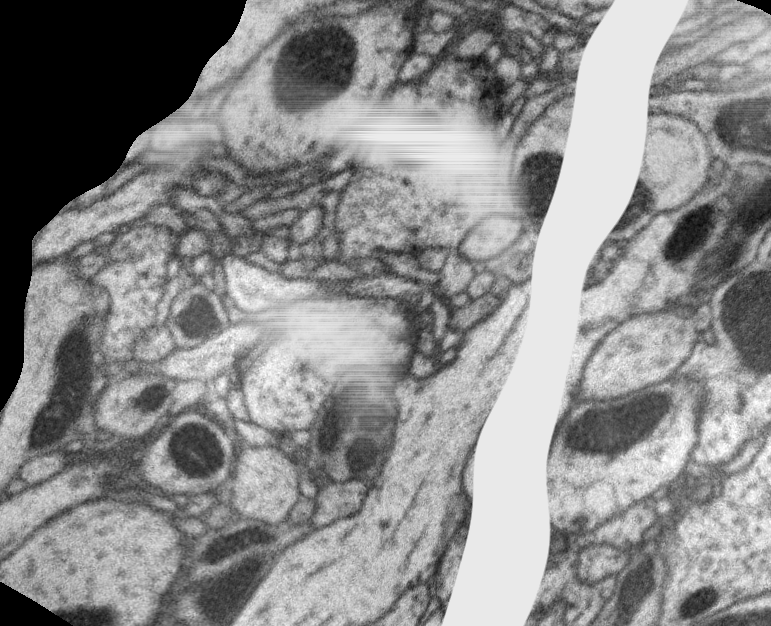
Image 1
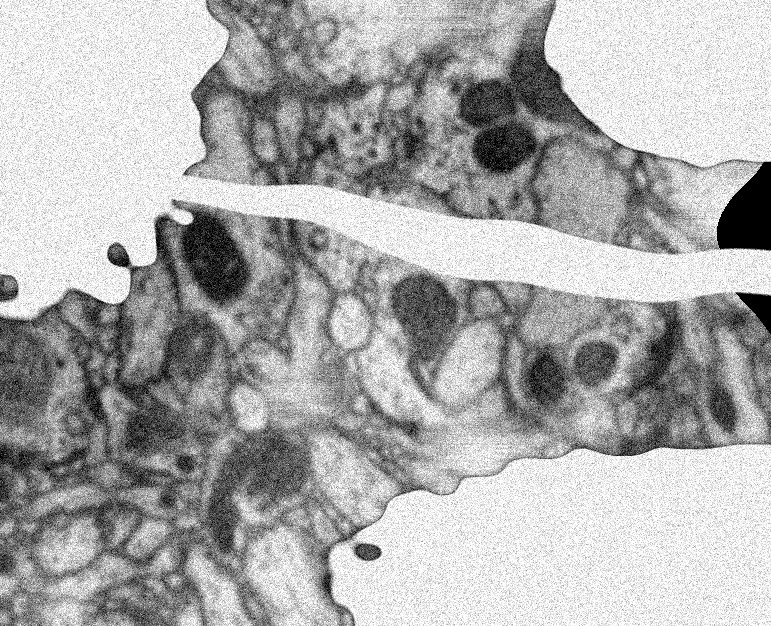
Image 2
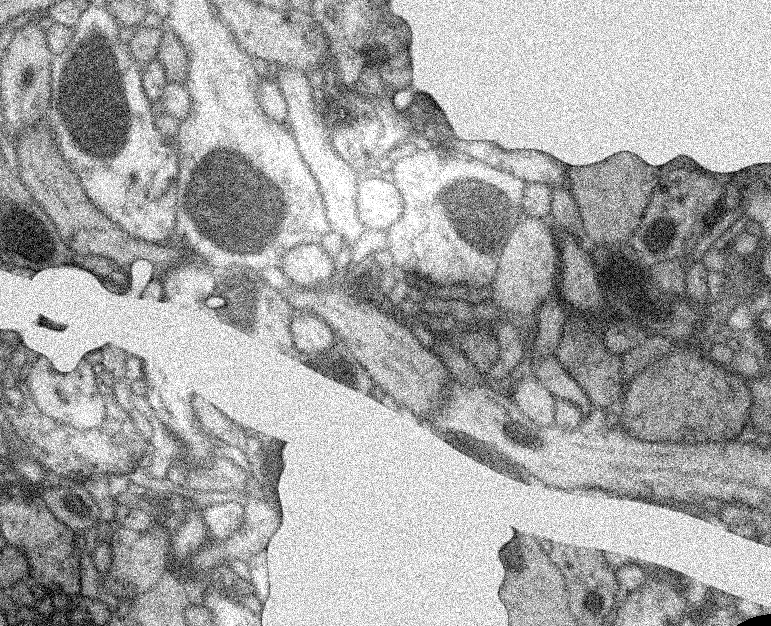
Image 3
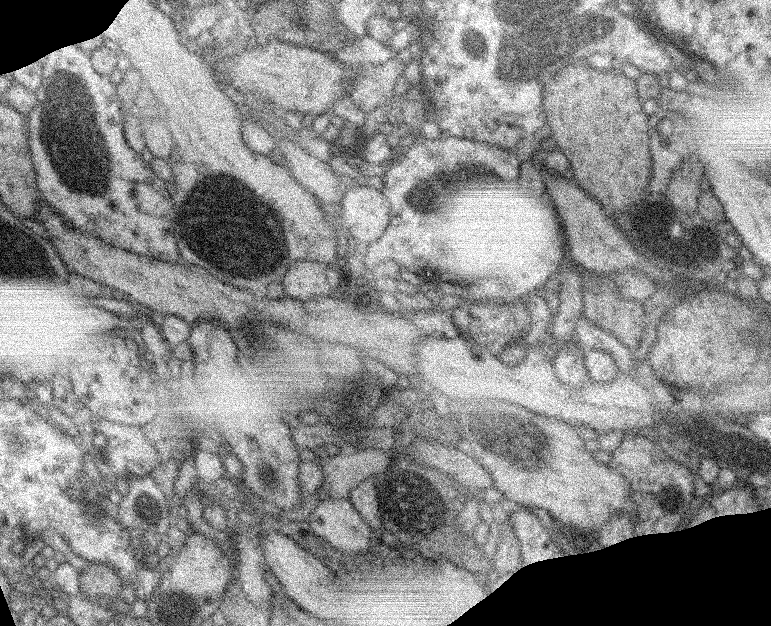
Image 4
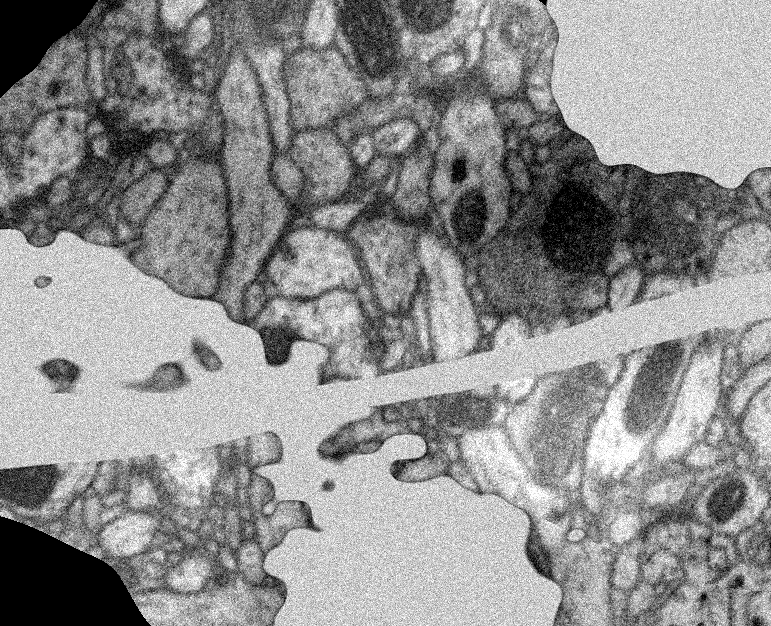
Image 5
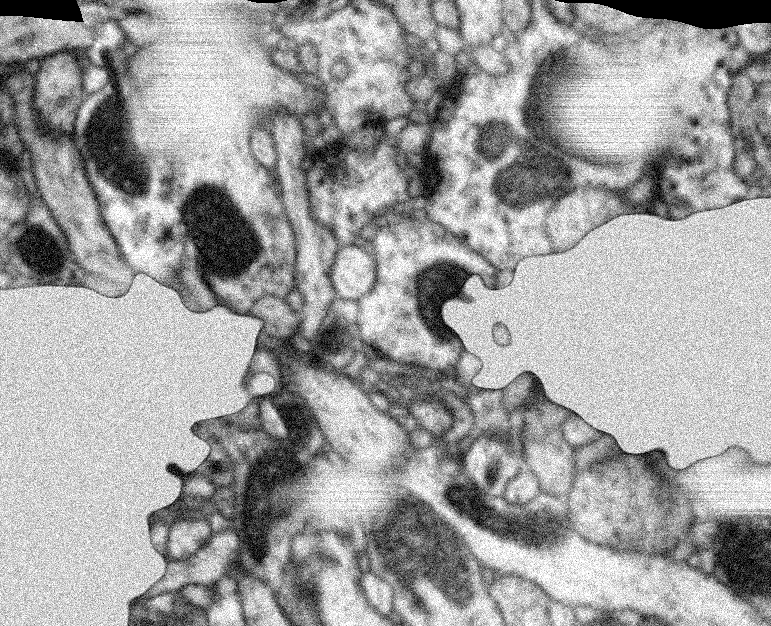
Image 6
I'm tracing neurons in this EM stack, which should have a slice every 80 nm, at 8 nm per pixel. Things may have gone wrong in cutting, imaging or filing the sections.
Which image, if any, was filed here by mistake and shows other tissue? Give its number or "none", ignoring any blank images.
1

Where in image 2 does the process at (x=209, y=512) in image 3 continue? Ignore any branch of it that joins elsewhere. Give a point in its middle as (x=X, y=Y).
(x=152, y=534)

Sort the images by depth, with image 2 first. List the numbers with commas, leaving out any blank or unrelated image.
2, 6, 3, 4, 5

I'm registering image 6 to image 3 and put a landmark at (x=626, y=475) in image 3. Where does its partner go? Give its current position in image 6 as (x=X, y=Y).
(x=549, y=566)

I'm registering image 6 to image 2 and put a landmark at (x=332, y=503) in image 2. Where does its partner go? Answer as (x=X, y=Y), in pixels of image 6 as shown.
(x=350, y=460)

